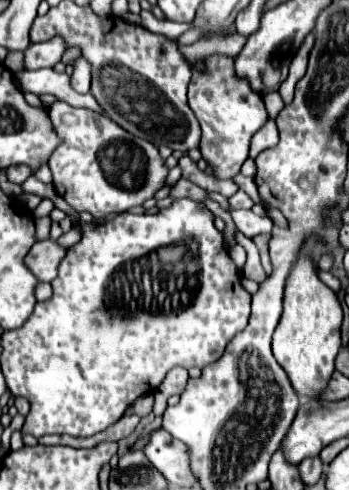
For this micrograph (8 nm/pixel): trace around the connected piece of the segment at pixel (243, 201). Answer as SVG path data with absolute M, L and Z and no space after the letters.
M238 189L238 191L228 199L228 203L230 203L232 209L252 209L252 207L254 207L254 201L252 201L242 189Z

